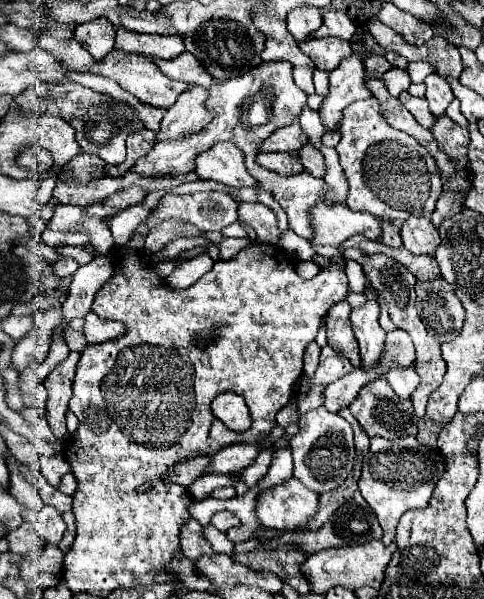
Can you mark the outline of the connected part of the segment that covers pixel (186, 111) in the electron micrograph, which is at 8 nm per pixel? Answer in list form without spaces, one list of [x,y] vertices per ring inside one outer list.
[[[192,87],[190,91],[184,91],[160,121],[156,141],[182,139],[206,127],[210,123],[210,113],[204,107],[206,97],[208,91],[202,87]]]

